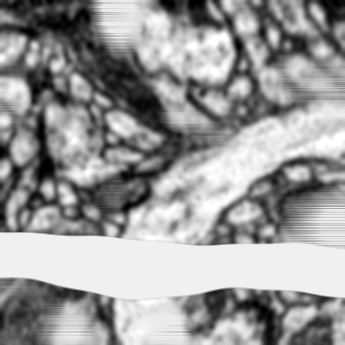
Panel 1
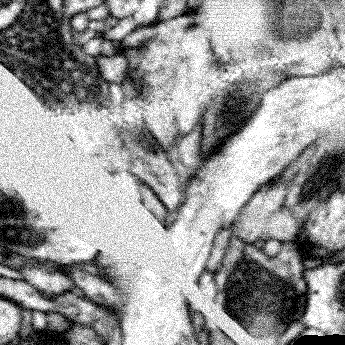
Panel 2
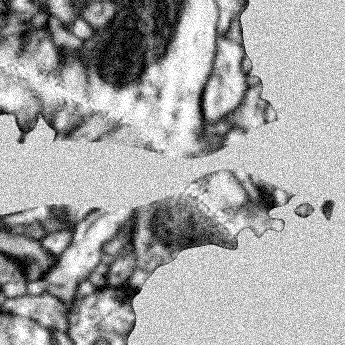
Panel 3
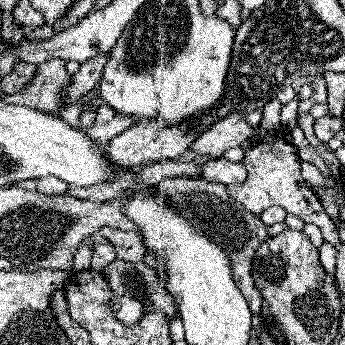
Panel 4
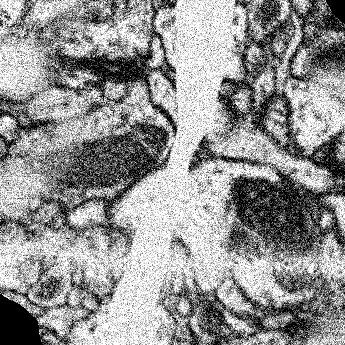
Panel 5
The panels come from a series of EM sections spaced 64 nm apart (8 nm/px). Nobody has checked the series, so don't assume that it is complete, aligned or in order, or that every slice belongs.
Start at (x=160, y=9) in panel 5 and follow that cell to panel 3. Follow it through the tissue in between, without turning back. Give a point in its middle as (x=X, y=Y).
(x=72, y=267)

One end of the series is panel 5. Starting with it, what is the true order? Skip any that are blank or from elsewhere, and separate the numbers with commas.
5, 3, 4, 2, 1

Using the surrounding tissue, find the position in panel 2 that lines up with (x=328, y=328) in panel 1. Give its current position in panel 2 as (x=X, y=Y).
(x=337, y=304)

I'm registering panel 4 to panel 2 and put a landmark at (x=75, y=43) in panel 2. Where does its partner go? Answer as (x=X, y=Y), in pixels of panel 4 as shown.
(x=293, y=76)

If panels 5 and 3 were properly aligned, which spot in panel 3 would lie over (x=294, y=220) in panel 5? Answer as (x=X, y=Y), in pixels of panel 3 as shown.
(x=114, y=47)

